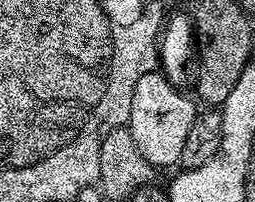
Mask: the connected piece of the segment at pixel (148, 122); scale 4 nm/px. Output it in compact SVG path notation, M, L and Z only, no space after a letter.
M160 72L143 74L134 84L134 100L130 104L130 116L127 128L138 143L138 152L154 168L176 166L182 156L182 147L186 145L186 136L194 124L198 106L180 90L175 90L173 79Z

